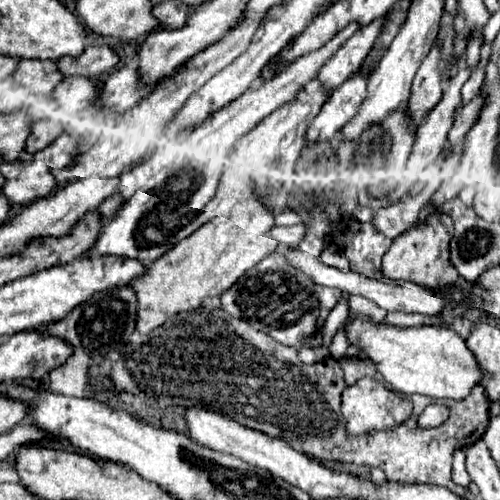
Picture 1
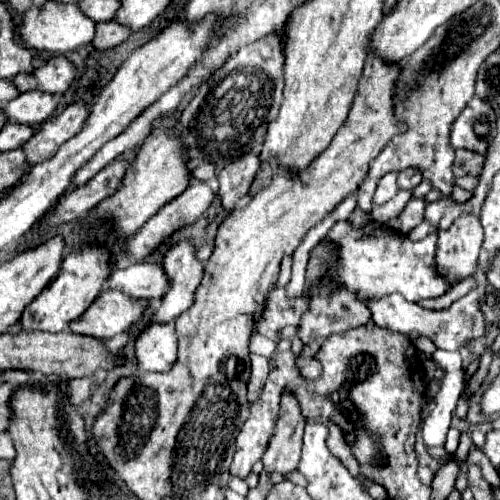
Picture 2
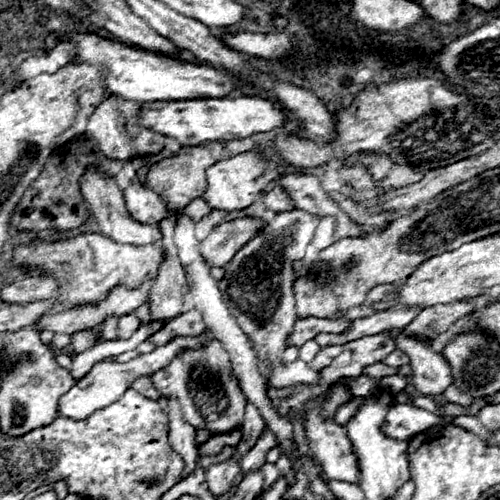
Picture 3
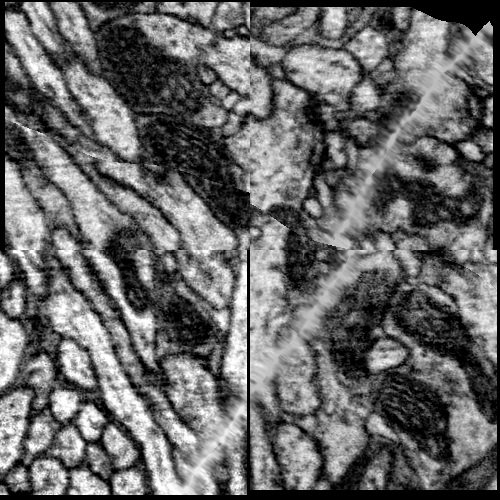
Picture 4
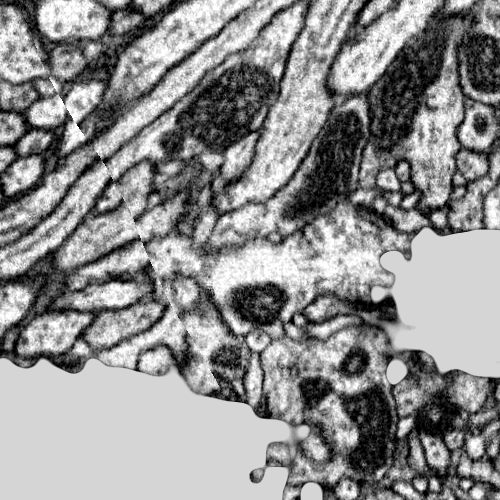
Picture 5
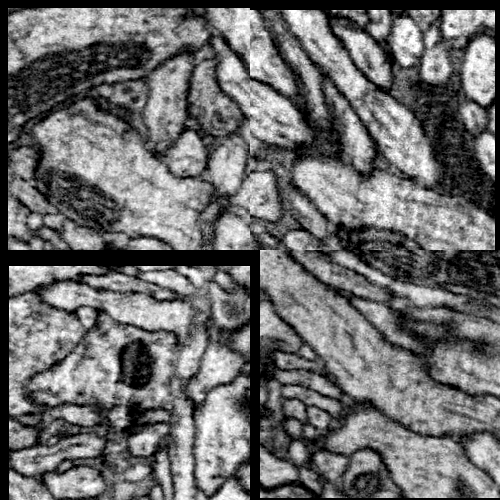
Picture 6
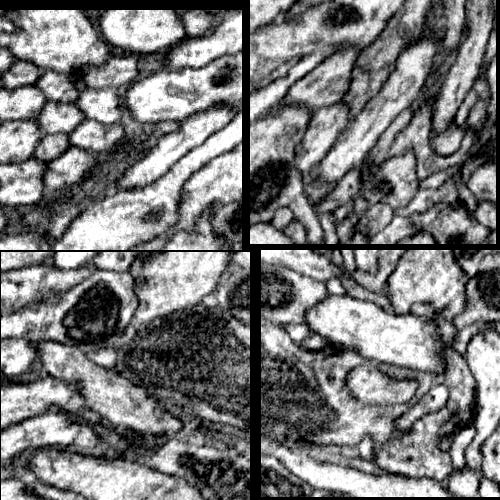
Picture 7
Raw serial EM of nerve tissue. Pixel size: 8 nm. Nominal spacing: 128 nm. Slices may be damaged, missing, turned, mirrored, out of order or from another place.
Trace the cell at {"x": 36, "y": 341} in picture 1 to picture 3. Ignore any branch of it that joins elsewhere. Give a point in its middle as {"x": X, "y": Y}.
{"x": 190, "y": 122}

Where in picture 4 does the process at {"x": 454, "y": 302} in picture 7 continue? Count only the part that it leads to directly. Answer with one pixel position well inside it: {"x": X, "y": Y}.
{"x": 151, "y": 60}

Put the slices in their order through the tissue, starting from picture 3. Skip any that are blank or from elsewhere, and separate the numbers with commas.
3, 6, 2, 5, 4, 1, 7

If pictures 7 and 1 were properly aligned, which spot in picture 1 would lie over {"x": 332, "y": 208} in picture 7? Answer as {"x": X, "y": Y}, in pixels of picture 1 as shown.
{"x": 334, "y": 212}

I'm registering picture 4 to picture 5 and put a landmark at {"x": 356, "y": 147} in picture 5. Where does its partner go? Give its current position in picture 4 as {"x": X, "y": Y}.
{"x": 175, "y": 121}

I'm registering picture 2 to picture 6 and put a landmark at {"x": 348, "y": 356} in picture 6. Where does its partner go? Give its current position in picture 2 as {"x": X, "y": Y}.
{"x": 349, "y": 151}

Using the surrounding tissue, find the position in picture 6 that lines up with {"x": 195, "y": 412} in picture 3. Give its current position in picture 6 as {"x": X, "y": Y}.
{"x": 121, "y": 366}

